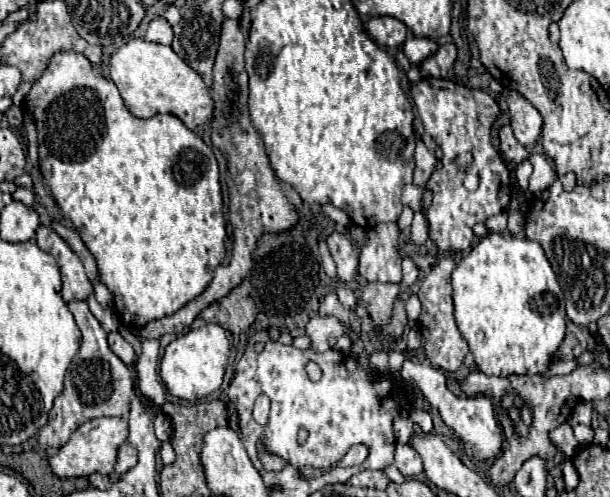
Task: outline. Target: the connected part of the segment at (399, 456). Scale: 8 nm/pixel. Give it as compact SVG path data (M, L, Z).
M397 443L397 447L395 447L395 467L405 477L415 477L415 475L421 475L421 471L423 471L419 453L411 445L403 445L403 443Z

